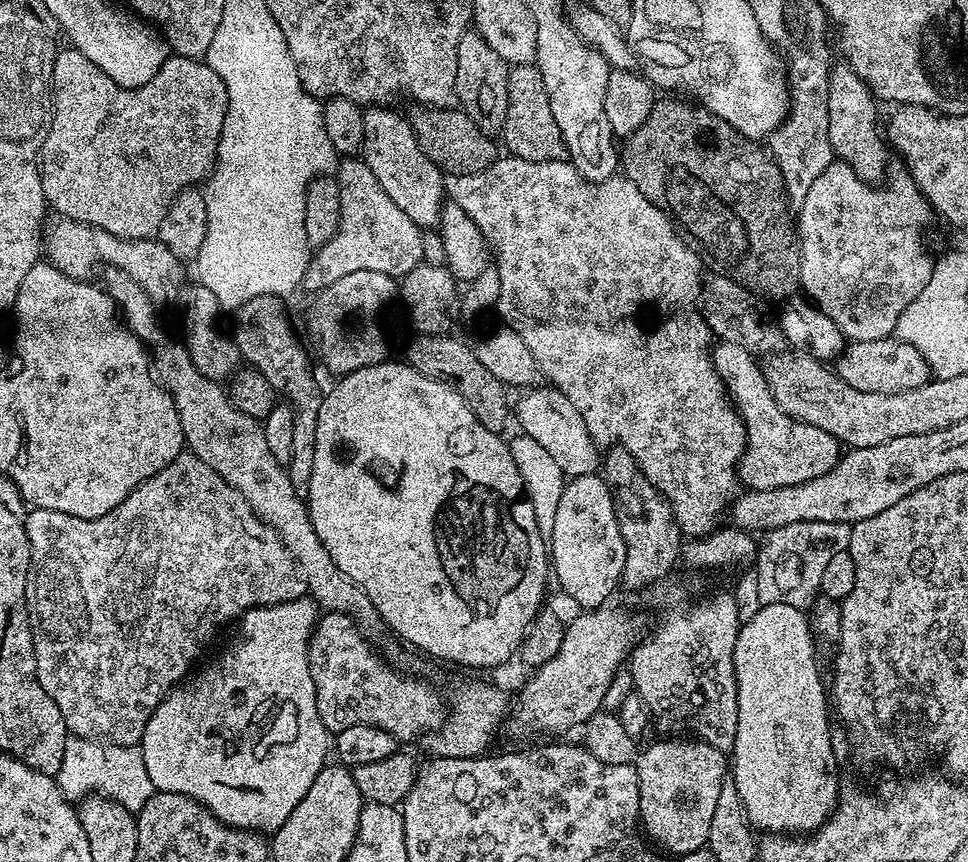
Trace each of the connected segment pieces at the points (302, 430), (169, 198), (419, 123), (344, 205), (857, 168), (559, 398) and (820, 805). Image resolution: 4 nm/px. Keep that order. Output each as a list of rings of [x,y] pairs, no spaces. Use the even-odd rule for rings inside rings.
[[[259,296],[250,298],[240,308],[235,309],[236,334],[234,341],[245,365],[257,368],[274,386],[274,390],[294,412],[294,443],[290,449],[290,462],[286,471],[296,491],[307,493],[310,474],[314,474],[314,438],[318,438],[318,410],[322,399],[322,388],[312,377],[312,364],[304,353],[305,345],[296,341],[292,324],[284,317],[284,308],[279,296]]]
[[[64,46],[57,51],[54,58],[51,89],[52,121],[40,147],[38,163],[47,207],[51,211],[53,208],[57,217],[82,222],[86,226],[94,226],[98,230],[106,230],[106,234],[114,234],[123,240],[150,240],[159,233],[162,218],[166,218],[166,210],[170,210],[174,198],[180,191],[183,188],[199,185],[211,176],[212,170],[216,166],[216,151],[222,134],[222,122],[226,118],[228,109],[228,95],[222,78],[218,78],[218,74],[214,74],[214,70],[210,70],[210,66],[203,59],[191,60],[189,56],[169,55],[168,60],[162,62],[162,70],[158,70],[158,74],[154,74],[154,78],[150,78],[150,82],[146,82],[146,86],[123,88],[118,86],[118,82],[114,82],[114,78],[102,74],[102,70],[98,70],[98,66],[94,66],[94,62],[90,62],[90,58],[86,58],[86,54],[82,54],[77,48]]]
[[[427,106],[421,107],[420,112],[411,113],[412,130],[418,138],[418,146],[430,162],[434,162],[440,171],[453,176],[474,174],[489,168],[497,159],[498,153],[492,143],[493,137],[486,136],[466,113],[459,110],[437,110]]]
[[[345,157],[338,165],[339,230],[330,242],[318,248],[309,259],[303,289],[319,293],[334,282],[357,270],[374,270],[393,278],[402,278],[423,263],[422,231],[386,195],[363,159]]]
[[[837,63],[828,74],[830,82],[830,146],[833,157],[841,164],[848,164],[865,182],[876,182],[880,175],[883,177],[889,171],[888,156],[882,132],[876,129],[876,107],[878,101],[868,89],[868,84],[854,74],[847,64]],[[885,148],[885,150],[884,150]],[[885,171],[885,172],[884,172]],[[884,172],[884,173],[883,173]]]
[[[533,386],[523,393],[520,401],[514,404],[514,420],[520,423],[519,431],[534,438],[538,446],[549,451],[550,458],[562,466],[565,477],[590,476],[601,467],[602,452],[590,438],[582,414],[574,410],[570,398],[551,386]]]
[[[760,605],[760,609],[749,621],[741,623],[738,642],[734,642],[734,666],[736,667],[736,685],[738,686],[738,734],[730,753],[730,783],[738,790],[738,798],[748,816],[753,829],[764,834],[811,834],[823,826],[835,810],[842,791],[840,772],[836,769],[836,748],[832,745],[832,728],[828,725],[830,716],[830,696],[826,691],[826,680],[820,677],[820,668],[816,665],[817,641],[812,634],[812,625],[805,609],[792,605]]]

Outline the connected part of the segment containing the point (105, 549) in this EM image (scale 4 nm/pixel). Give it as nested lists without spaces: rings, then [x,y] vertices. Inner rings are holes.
[[[187,450],[174,458],[172,464],[158,470],[158,474],[139,484],[117,508],[102,514],[102,518],[74,518],[74,514],[62,514],[58,510],[32,508],[26,518],[26,538],[30,538],[33,566],[28,571],[26,602],[32,623],[38,682],[42,682],[42,690],[54,698],[58,710],[62,710],[62,718],[72,736],[87,736],[110,744],[139,745],[152,712],[193,671],[192,663],[203,654],[204,647],[216,636],[216,624],[228,624],[232,619],[233,623],[249,608],[290,602],[294,598],[302,598],[308,591],[302,566],[298,566],[294,554],[290,554],[279,534],[257,518],[246,498],[242,498],[234,486],[214,474],[214,470],[210,470],[202,458]]]

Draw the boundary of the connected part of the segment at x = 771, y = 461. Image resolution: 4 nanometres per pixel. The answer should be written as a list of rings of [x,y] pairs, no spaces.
[[[720,342],[711,349],[712,364],[720,381],[724,383],[724,391],[732,402],[732,407],[744,423],[744,452],[740,455],[738,478],[743,487],[748,490],[770,490],[782,486],[794,486],[802,482],[810,482],[822,474],[826,474],[841,458],[842,445],[834,434],[822,430],[818,426],[810,426],[801,420],[793,420],[774,402],[770,394],[770,386],[764,377],[763,367],[758,363],[753,353],[747,352],[742,345],[734,342]]]

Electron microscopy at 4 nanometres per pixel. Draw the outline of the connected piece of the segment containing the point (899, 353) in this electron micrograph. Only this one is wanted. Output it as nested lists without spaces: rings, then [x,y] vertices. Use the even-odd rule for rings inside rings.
[[[895,338],[874,342],[851,341],[836,357],[834,371],[842,378],[842,382],[846,382],[846,386],[854,386],[854,390],[863,392],[898,394],[927,384],[930,379],[928,364],[922,354],[918,354],[914,346]]]

